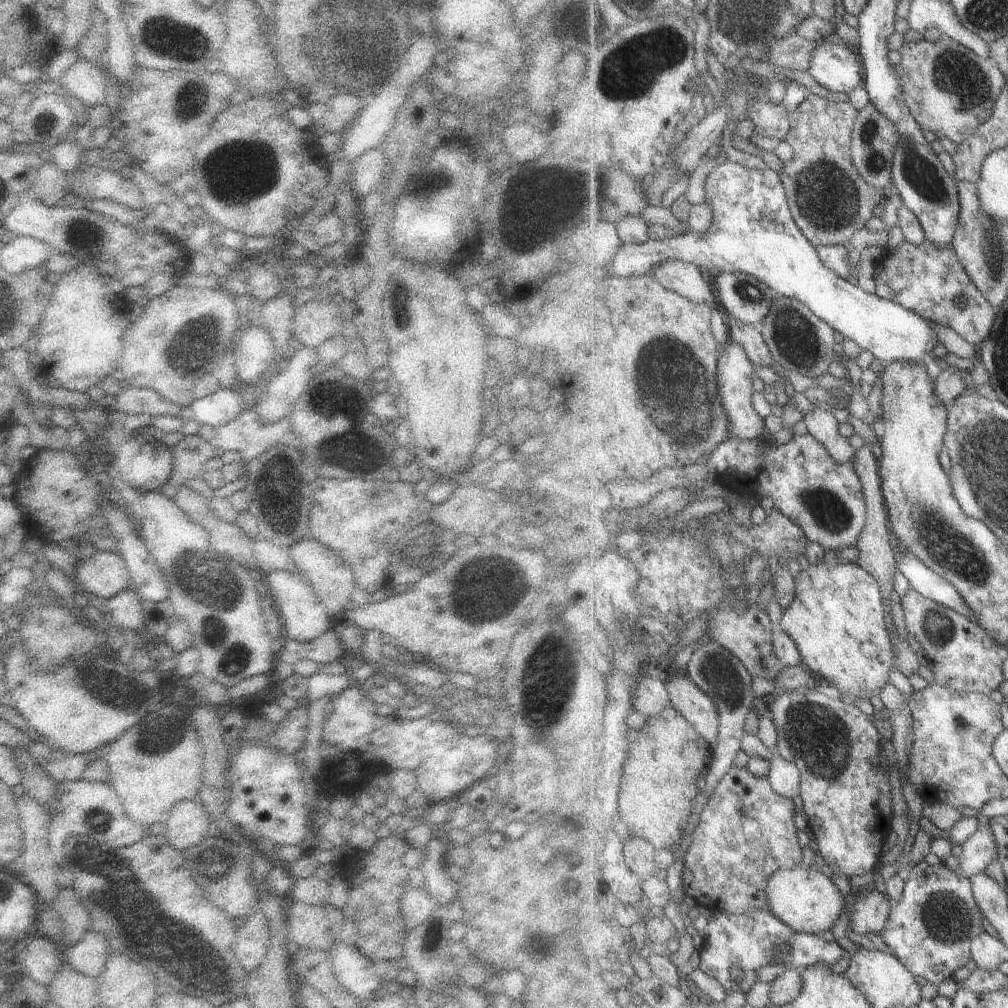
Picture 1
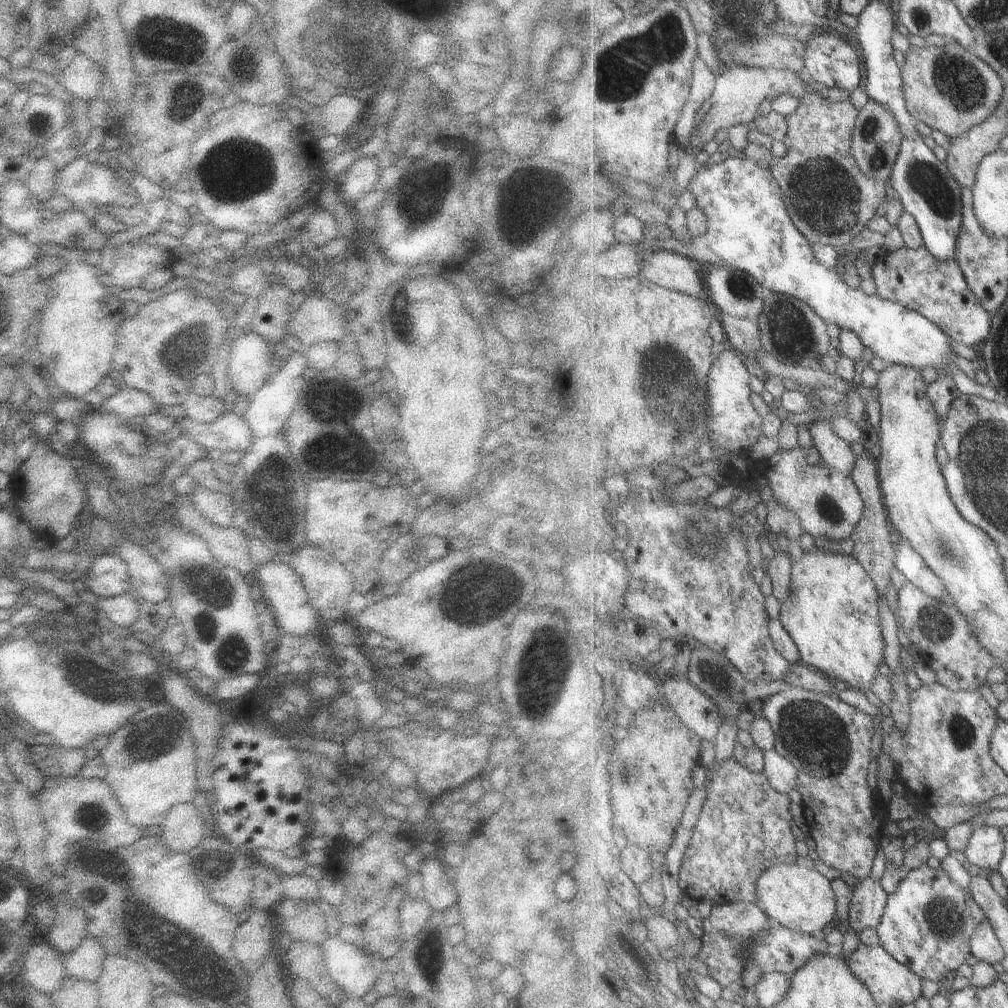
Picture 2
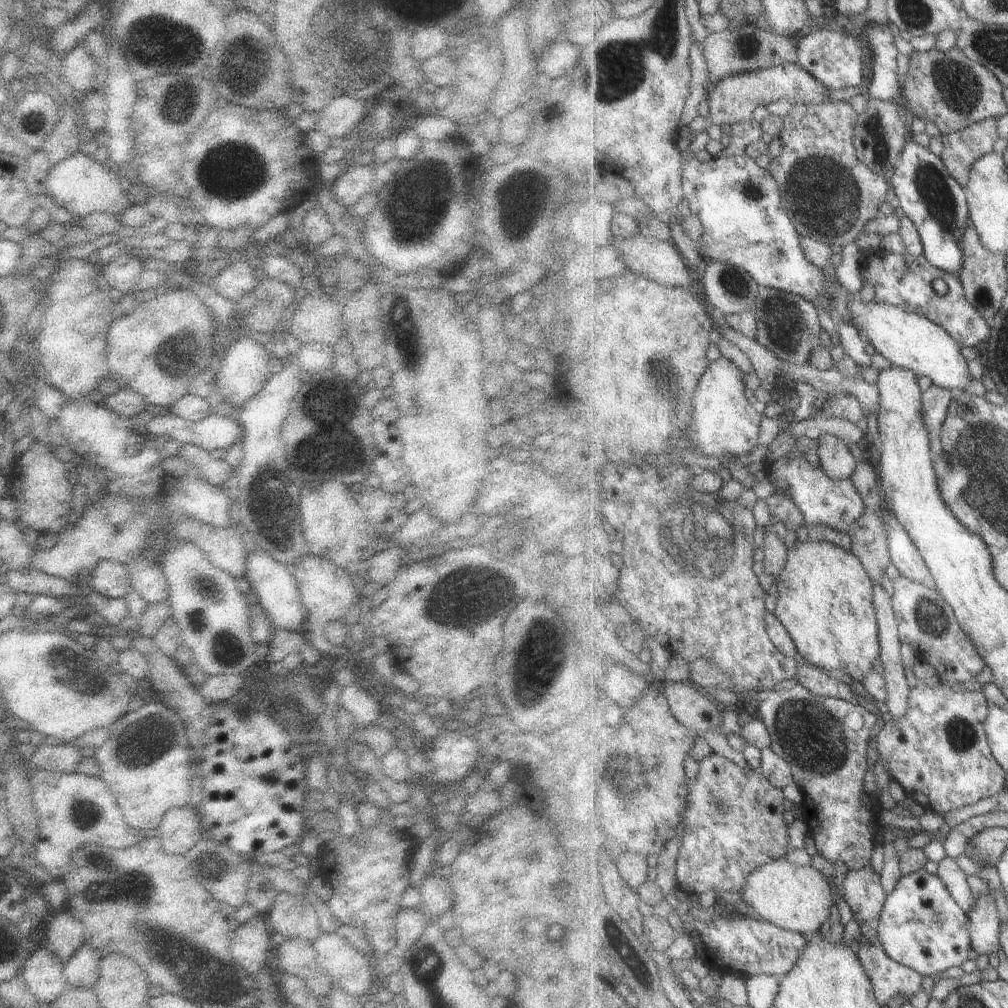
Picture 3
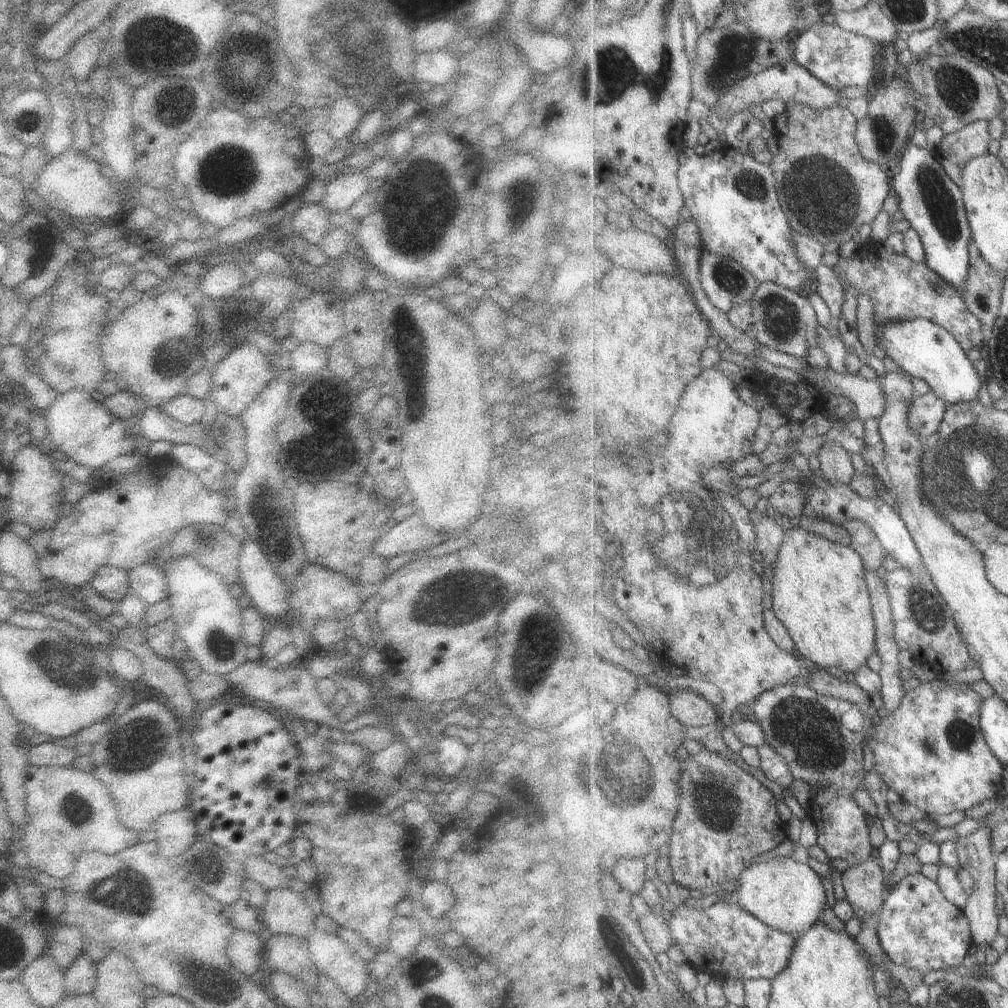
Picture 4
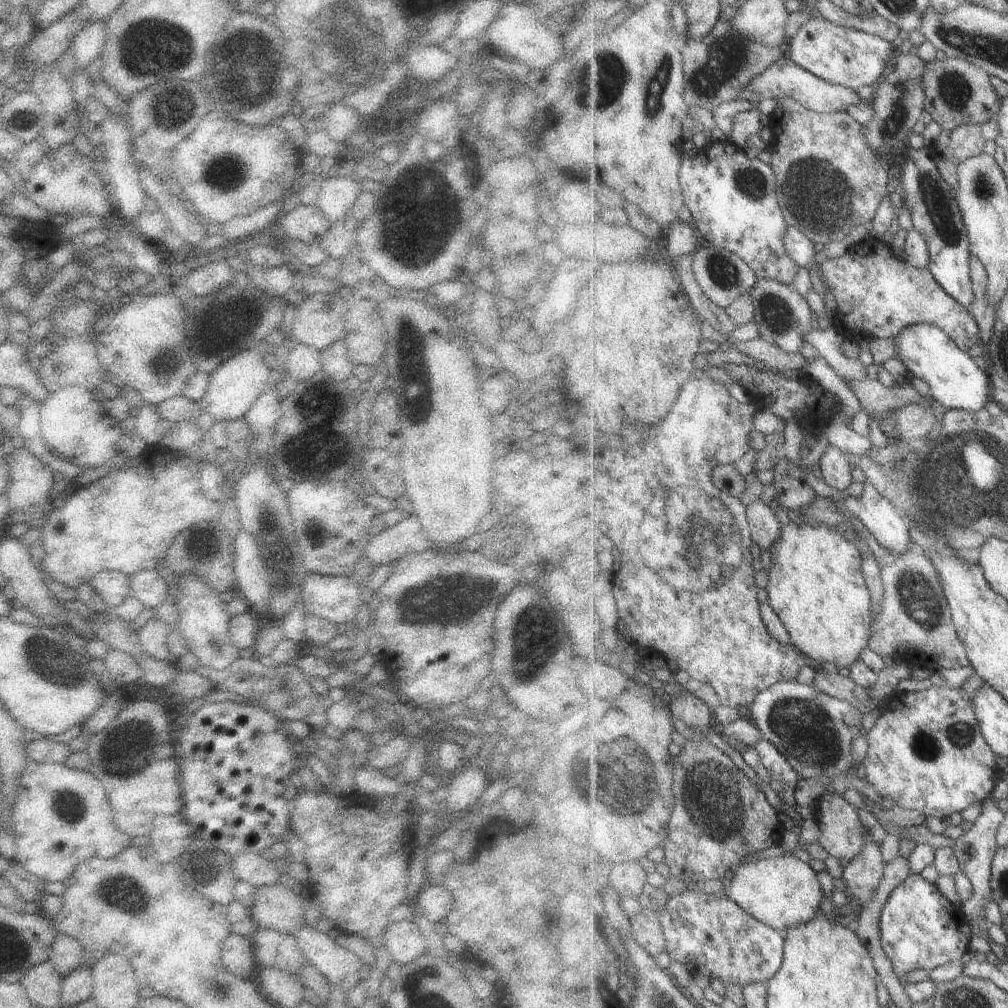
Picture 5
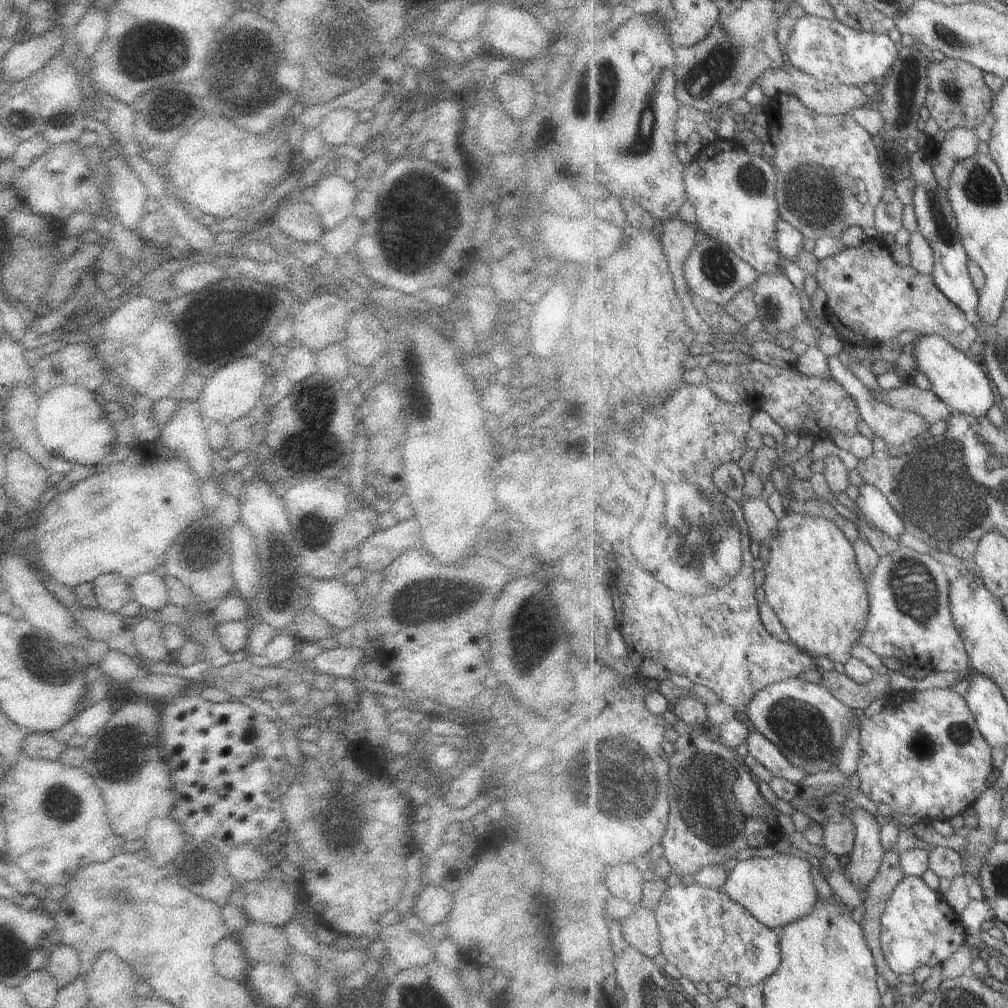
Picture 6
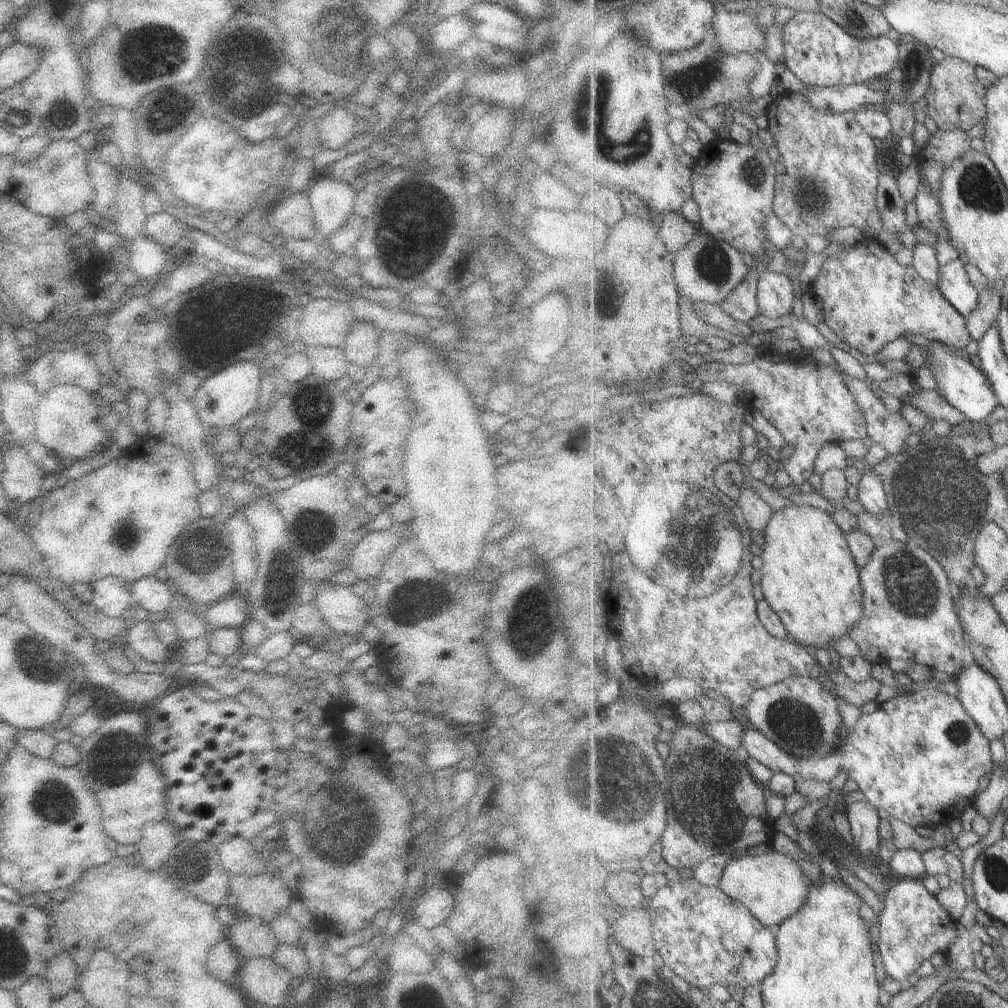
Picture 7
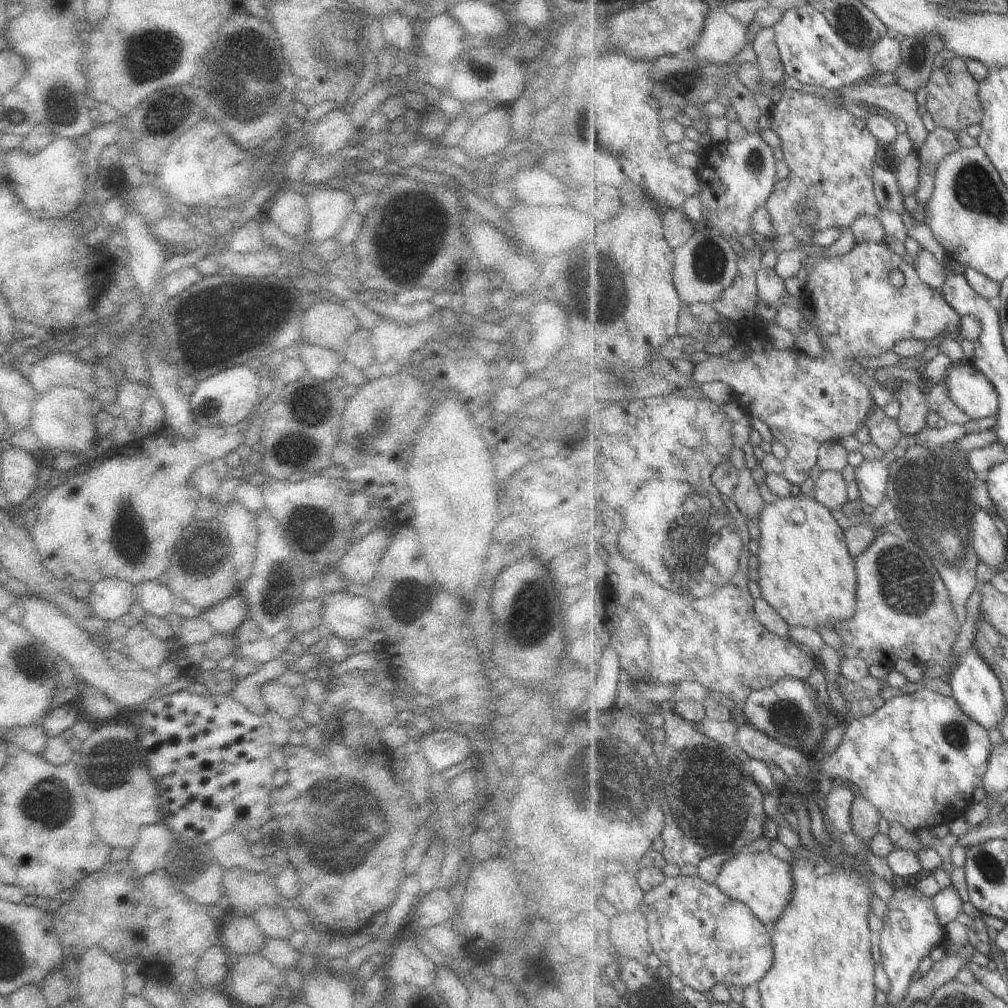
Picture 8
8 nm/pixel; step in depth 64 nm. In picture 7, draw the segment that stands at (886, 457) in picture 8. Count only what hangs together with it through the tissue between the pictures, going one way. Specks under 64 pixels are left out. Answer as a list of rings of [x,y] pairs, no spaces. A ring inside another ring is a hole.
[[[872,467],[861,473],[857,490],[859,490],[857,501],[863,508],[863,512],[867,512],[875,517],[880,517],[881,512],[885,512],[885,510],[890,512],[883,481]]]

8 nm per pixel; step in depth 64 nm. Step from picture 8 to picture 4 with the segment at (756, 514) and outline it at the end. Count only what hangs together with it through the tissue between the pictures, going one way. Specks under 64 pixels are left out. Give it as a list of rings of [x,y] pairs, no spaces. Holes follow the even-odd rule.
[[[770,508],[768,509],[764,516],[756,516],[753,510],[752,519],[756,530],[756,550],[762,554],[763,562],[773,568],[786,536],[777,516]]]

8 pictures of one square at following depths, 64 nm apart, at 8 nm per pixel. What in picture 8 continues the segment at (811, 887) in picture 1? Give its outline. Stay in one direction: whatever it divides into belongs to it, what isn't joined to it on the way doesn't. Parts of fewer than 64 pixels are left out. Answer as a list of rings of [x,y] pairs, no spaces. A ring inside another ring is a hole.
[[[741,850],[720,868],[715,884],[731,898],[744,902],[767,926],[775,924],[788,909],[794,891],[792,866],[770,851],[751,853]]]

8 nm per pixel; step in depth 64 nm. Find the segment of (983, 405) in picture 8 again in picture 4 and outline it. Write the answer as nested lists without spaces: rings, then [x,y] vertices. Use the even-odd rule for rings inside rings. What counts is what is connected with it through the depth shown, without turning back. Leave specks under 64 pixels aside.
[[[922,318],[890,323],[885,321],[883,324],[873,322],[873,325],[876,342],[884,349],[886,356],[901,370],[925,380],[931,389],[948,402],[948,406],[977,399],[983,382],[983,378],[977,376],[981,372],[980,364],[971,362],[961,343],[941,325]]]

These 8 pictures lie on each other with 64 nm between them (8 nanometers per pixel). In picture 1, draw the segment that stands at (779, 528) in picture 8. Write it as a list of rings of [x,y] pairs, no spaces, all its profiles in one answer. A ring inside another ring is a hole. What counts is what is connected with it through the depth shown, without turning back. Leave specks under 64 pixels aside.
[[[822,560],[819,564],[808,564],[807,570],[796,577],[796,597],[787,611],[783,612],[780,627],[798,646],[802,665],[822,676],[849,700],[850,697],[871,700],[891,683],[890,674],[895,668],[896,653],[889,632],[886,606],[880,584],[861,565],[839,561],[835,566],[829,566]]]

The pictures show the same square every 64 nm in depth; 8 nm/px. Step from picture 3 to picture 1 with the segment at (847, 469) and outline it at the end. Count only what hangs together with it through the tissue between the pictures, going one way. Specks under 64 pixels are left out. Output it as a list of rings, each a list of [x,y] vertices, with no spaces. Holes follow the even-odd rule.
[[[818,405],[804,414],[804,422],[808,432],[817,438],[837,462],[852,462],[856,451],[847,437],[841,434],[840,423],[831,408]]]

